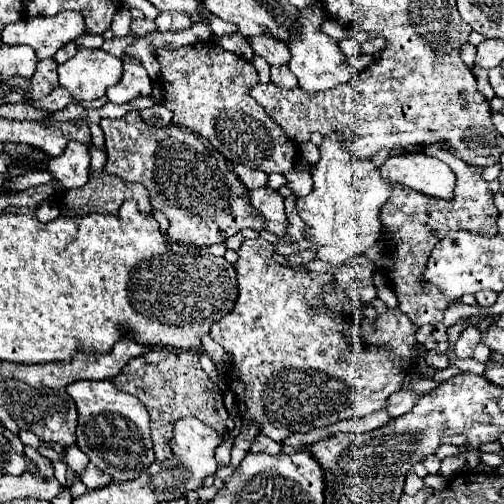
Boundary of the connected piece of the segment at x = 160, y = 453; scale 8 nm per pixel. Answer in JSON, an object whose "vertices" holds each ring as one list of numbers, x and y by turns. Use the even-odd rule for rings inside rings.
{"vertices":[[151,347,145,355,139,355,131,359,123,371,113,379,117,389,123,393,135,395,141,399,141,403,147,407,151,417,151,441,155,449,157,461,171,459,171,435,173,435,173,423,181,417,197,417,203,423,211,425,215,431,225,431,225,419,227,409,223,405,221,389,209,379,209,375,199,365,199,353,187,351,187,349,175,349,175,347]]}

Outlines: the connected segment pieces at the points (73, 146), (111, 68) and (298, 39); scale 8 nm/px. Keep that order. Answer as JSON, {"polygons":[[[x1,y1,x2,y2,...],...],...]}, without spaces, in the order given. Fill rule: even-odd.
{"polygons":[[[69,143,63,155,49,159,47,171,67,189,79,189,89,177,89,149,83,143]],[[79,47,75,57,59,65,59,85,81,103,103,97,107,87,119,83,121,75,123,61,103,49]],[[315,1,313,5,299,9,299,29,289,41,289,51,291,51,289,69,299,79,299,87,303,87,303,91,309,93,333,89,341,83,347,83,355,75,345,53,339,49,339,43,321,31,323,21,327,21,327,13,323,11,321,1]]]}

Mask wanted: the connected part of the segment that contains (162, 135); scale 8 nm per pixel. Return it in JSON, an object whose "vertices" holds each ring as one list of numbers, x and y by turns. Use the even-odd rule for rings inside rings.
{"vertices":[[137,111,119,119,101,119,101,129,107,145,105,171,141,183,151,193,151,203,171,223,167,229,169,239,183,245,213,245,225,243,243,229,263,227,263,219,243,201,245,187,233,173,231,163,221,153,211,151,201,135,175,125,155,129,145,125],[233,203,235,207,231,207]]}

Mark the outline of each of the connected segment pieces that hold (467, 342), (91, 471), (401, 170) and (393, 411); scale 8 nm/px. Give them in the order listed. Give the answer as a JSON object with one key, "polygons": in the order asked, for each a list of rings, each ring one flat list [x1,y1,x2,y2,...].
{"polygons":[[[469,325,469,327,459,335,453,351,455,351,455,355,457,355,459,359,469,359,469,357,473,357,473,349,475,349,479,343,481,343,481,333,479,333,479,329,477,329,475,325]],[[89,463,87,465,87,469,79,475,79,479,85,483,85,487,87,489,101,489,101,487,105,487,107,483,111,483,113,479,111,479,111,475,107,475,107,473,103,473,99,467,95,467,93,463]],[[425,153,393,155,383,163,381,173,391,183,403,183,439,199,451,199,455,187,455,173,449,165]],[[401,389,401,391,397,391,397,393,393,393,391,395,391,399,387,401,387,413,391,415,391,417,401,417,401,415,405,415,407,411,411,411,413,409,413,405,419,401,419,397,421,397,423,393,421,391,413,391,413,389]]]}

